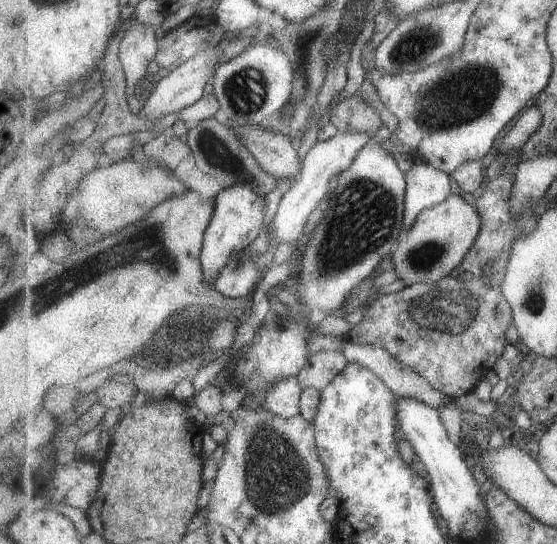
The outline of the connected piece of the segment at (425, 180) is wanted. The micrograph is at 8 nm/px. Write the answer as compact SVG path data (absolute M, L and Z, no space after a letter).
M419 158L413 169L406 173L405 231L414 226L424 209L433 207L457 190L450 175L423 158Z

